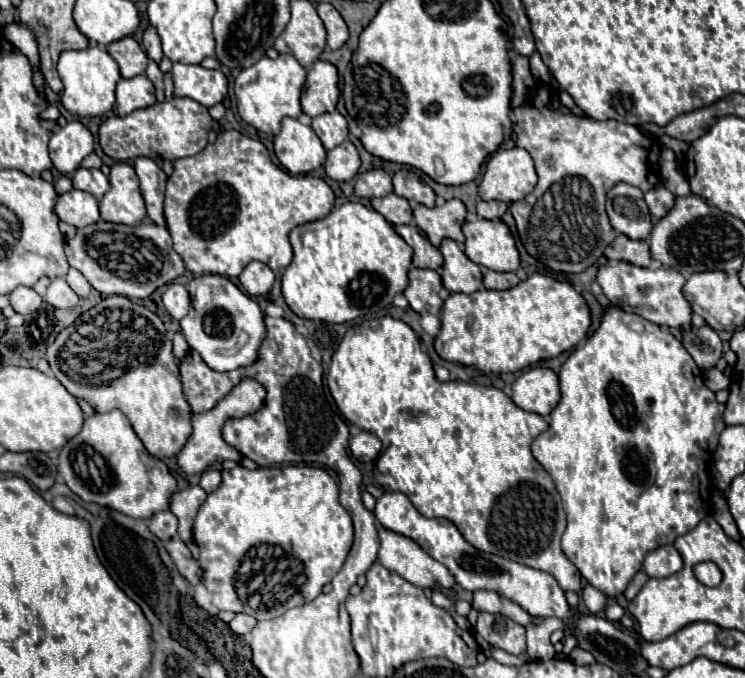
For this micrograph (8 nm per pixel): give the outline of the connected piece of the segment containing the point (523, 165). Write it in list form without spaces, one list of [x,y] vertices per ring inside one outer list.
[[[521,147],[499,149],[485,165],[485,173],[479,183],[479,197],[483,201],[495,199],[513,203],[529,195],[535,185],[537,173],[531,155]]]

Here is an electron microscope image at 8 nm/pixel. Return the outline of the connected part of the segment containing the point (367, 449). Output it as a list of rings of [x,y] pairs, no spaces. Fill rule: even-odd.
[[[361,431],[359,435],[351,437],[349,447],[351,447],[353,457],[357,461],[361,461],[361,463],[373,461],[381,453],[381,441],[373,433],[369,433],[369,431]]]

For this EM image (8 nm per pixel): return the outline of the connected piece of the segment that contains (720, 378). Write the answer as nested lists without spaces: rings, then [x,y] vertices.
[[[715,367],[705,373],[705,383],[707,383],[707,387],[711,391],[719,391],[719,389],[727,389],[729,387],[729,379]]]

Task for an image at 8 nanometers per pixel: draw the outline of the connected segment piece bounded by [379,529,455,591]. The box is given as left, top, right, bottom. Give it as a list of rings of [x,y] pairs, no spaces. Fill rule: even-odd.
[[[387,529],[379,531],[379,539],[379,561],[415,587],[447,591],[455,587],[455,579],[449,569],[435,561],[431,555],[427,555],[413,539]]]

